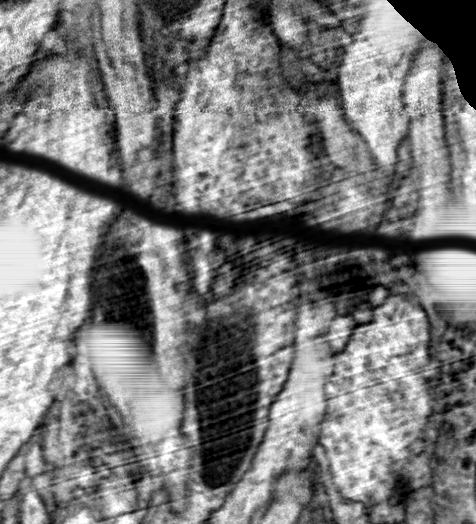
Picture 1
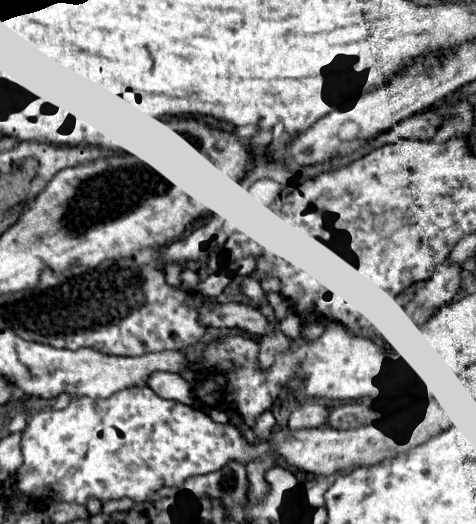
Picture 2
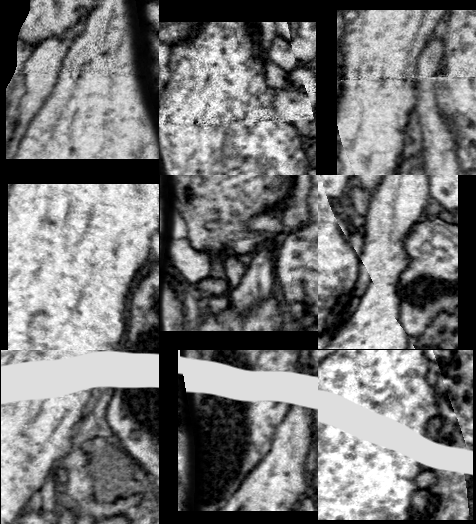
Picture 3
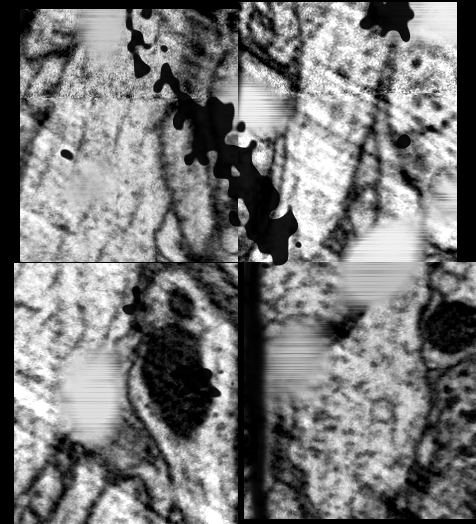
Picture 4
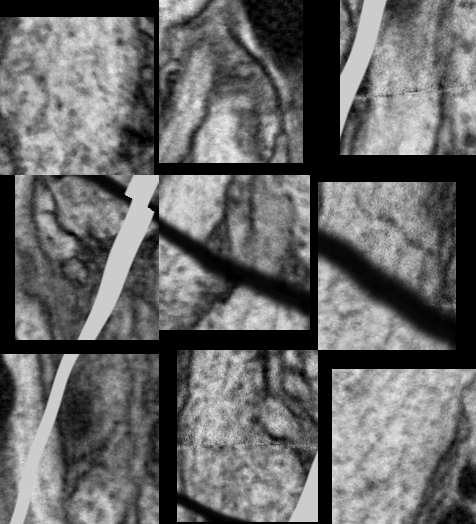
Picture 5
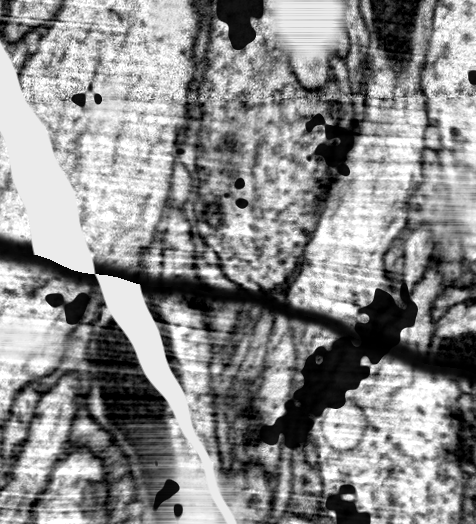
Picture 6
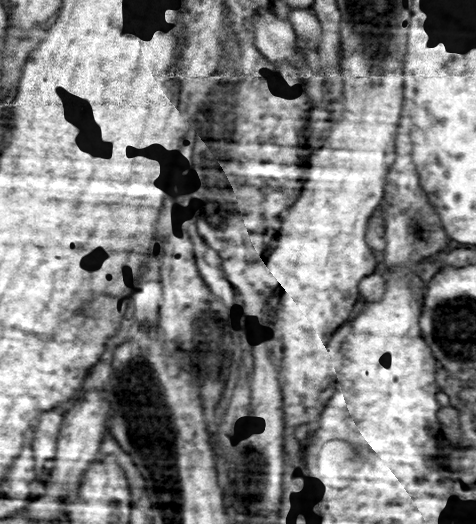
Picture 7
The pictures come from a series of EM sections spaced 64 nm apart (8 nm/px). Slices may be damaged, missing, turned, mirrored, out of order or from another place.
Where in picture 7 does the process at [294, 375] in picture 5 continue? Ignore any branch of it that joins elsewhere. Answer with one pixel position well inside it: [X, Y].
[308, 30]

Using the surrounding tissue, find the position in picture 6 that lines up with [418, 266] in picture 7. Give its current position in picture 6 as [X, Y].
[429, 304]

